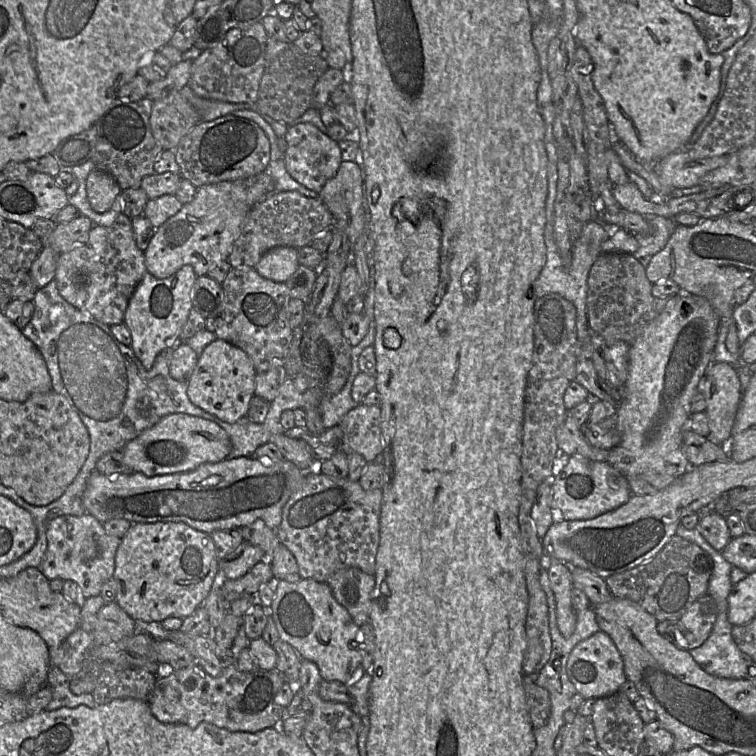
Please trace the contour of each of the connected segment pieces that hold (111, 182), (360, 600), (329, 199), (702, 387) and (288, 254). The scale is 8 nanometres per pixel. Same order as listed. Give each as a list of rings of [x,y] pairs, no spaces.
[[[95,169],[86,180],[88,201],[98,213],[107,212],[122,189],[117,181],[107,172]]]
[[[354,567],[335,572],[327,580],[333,596],[350,614],[357,626],[369,623],[372,592],[375,587],[373,575]]]
[[[342,161],[337,174],[319,193],[334,218],[334,227],[345,232],[351,249],[367,229],[367,211],[363,194],[363,171],[360,162]]]
[[[712,362],[707,367],[703,377],[700,379],[697,390],[699,390],[706,401],[706,414],[710,434],[707,436],[712,443],[721,446],[731,437],[736,413],[741,400],[741,383],[735,368],[726,362]]]
[[[276,247],[265,253],[255,266],[264,278],[285,283],[299,267],[298,250],[294,247]]]

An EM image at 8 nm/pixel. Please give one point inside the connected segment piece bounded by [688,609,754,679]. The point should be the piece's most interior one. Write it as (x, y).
(719, 655)

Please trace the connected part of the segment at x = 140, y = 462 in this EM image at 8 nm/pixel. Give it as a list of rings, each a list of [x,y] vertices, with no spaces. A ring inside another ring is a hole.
[[[173,413],[144,430],[121,450],[124,462],[133,472],[147,476],[188,472],[228,457],[232,443],[228,433],[216,422],[185,413]]]

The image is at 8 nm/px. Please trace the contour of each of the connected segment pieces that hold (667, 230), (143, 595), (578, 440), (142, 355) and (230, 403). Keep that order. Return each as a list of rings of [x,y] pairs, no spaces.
[[[644,216],[650,224],[650,232],[644,235],[637,235],[639,248],[632,254],[644,267],[651,258],[662,250],[669,237],[678,225],[673,218],[662,216]]]
[[[183,522],[132,524],[115,555],[116,603],[136,622],[162,622],[169,617],[184,619],[199,608],[209,595],[218,575],[219,559],[210,534]]]
[[[568,411],[564,422],[556,429],[558,447],[568,456],[576,455],[593,461],[606,462],[609,450],[592,446],[580,429],[581,426]]]
[[[182,266],[173,276],[158,279],[146,272],[132,294],[123,323],[128,327],[132,341],[130,347],[145,369],[151,369],[157,355],[177,345],[192,306],[191,290],[198,276],[192,266]]]
[[[217,338],[199,354],[197,365],[187,382],[187,395],[197,407],[225,422],[234,423],[248,414],[250,401],[255,395],[256,375],[253,362],[242,349]]]

